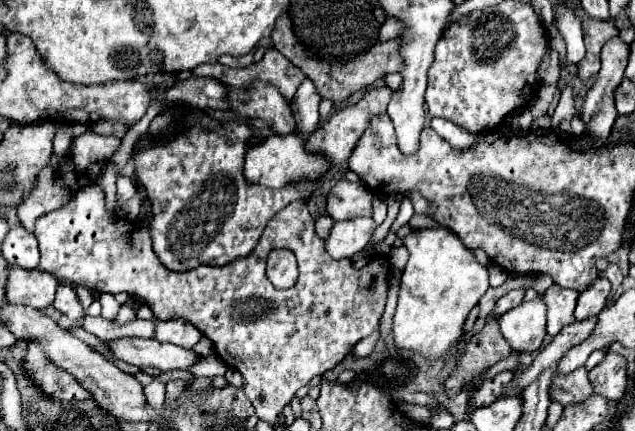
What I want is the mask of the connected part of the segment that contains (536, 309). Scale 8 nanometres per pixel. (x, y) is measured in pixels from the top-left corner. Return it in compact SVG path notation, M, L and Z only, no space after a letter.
M542 298L522 302L498 318L500 330L516 352L532 352L542 346L546 334L546 304Z

